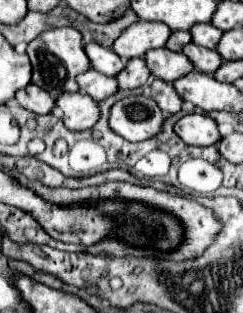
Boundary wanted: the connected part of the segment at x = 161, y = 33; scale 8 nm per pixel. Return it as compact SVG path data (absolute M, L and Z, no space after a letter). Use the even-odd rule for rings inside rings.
M138 20L126 32L122 32L122 36L114 42L112 50L120 54L124 60L132 60L144 56L148 50L164 48L170 32L172 30L166 24Z

